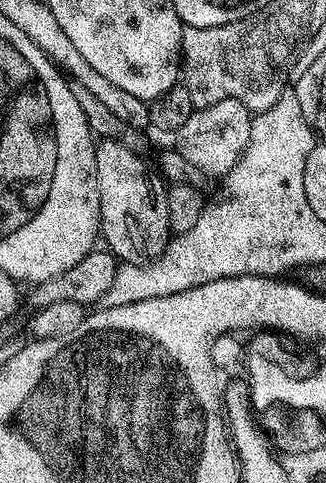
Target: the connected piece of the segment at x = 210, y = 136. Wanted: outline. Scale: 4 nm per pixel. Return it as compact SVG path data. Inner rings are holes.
M226 99L217 101L217 105L200 107L191 114L189 121L185 121L185 125L181 125L179 131L174 132L174 150L179 151L181 157L189 161L189 165L197 165L197 169L201 169L204 176L225 177L243 156L243 150L249 141L252 118L253 112L236 99Z

